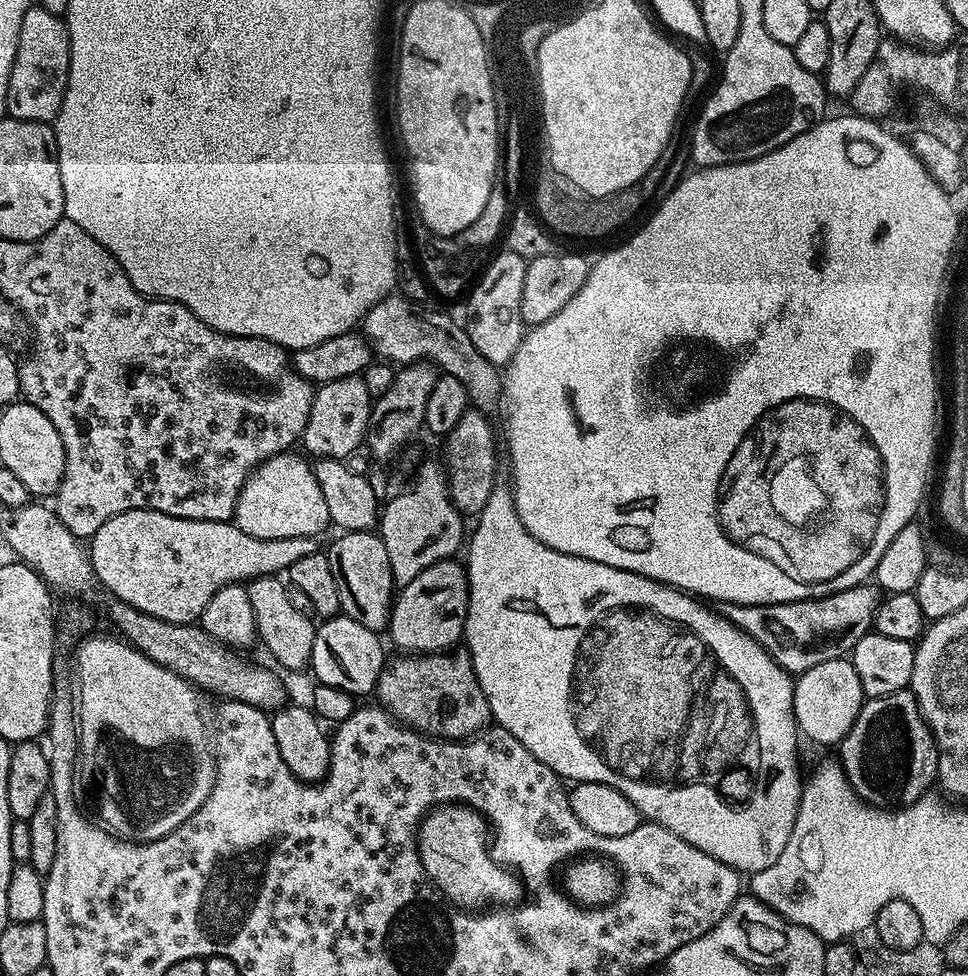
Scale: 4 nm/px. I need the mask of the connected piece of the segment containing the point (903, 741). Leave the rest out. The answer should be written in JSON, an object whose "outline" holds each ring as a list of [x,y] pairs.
{"outline":[[[911,690],[865,699],[854,726],[838,745],[838,759],[855,792],[869,794],[877,806],[912,804],[940,771],[940,751]]]}

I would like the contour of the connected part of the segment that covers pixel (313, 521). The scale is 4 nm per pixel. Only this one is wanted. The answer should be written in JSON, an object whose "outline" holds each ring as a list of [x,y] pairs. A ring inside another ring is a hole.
{"outline":[[[292,450],[277,452],[261,460],[245,476],[236,498],[234,517],[242,534],[259,540],[316,538],[324,527],[329,527],[326,498],[322,498],[322,486],[318,486],[313,465],[303,455],[295,456],[294,453]]]}

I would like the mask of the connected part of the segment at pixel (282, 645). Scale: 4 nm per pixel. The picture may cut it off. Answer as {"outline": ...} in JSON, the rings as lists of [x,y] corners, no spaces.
{"outline":[[[260,576],[257,580],[247,581],[246,587],[250,594],[250,606],[254,606],[259,643],[264,643],[265,650],[277,660],[275,663],[285,673],[300,672],[303,668],[305,671],[312,663],[316,637],[317,625],[312,624],[313,617],[308,612],[298,610],[298,606],[290,602],[288,588],[280,576]]]}

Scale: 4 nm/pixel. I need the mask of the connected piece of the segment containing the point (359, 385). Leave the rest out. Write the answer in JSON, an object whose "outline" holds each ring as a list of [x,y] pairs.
{"outline":[[[363,375],[338,378],[315,389],[310,418],[302,437],[303,451],[312,458],[344,460],[359,444],[365,443],[370,432],[374,397],[366,390]]]}

